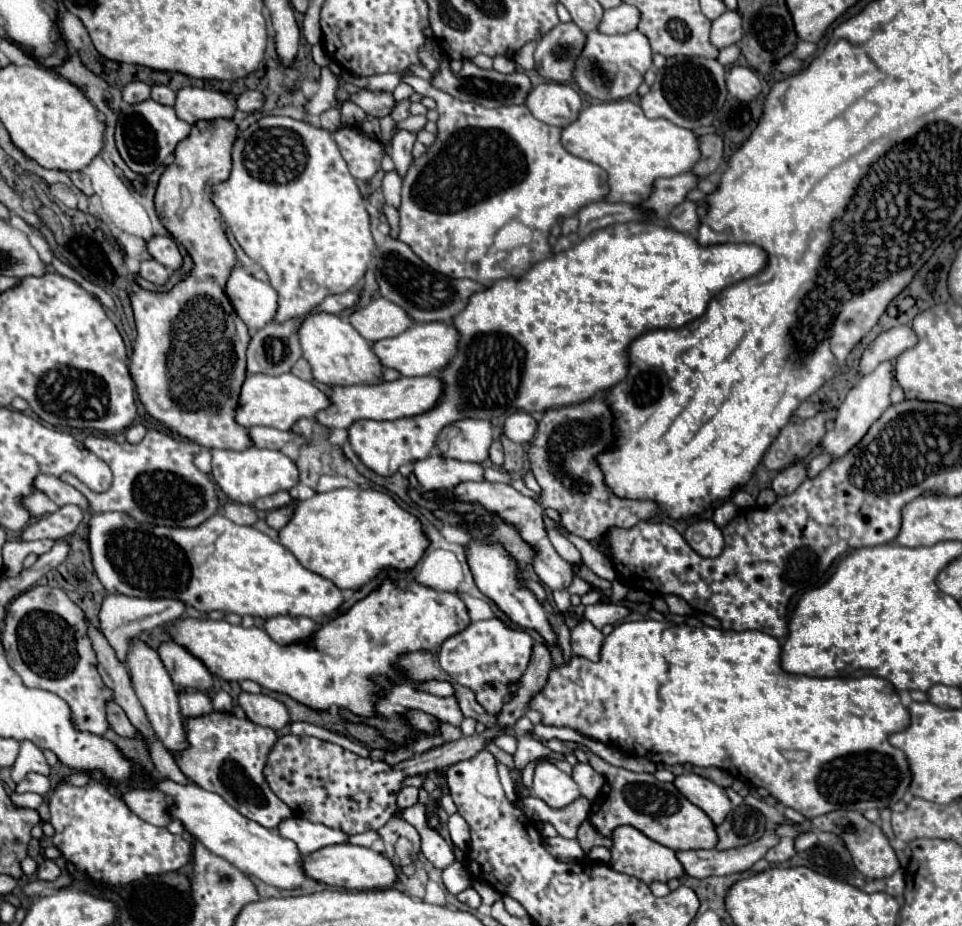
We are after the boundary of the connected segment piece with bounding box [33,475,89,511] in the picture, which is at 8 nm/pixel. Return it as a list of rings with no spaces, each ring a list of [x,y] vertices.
[[[37,475],[35,481],[33,481],[33,485],[35,485],[37,491],[41,491],[41,493],[45,493],[49,499],[53,499],[59,507],[73,503],[73,505],[79,505],[83,511],[89,509],[87,499],[85,499],[75,487],[71,487],[69,483],[61,481],[61,479],[55,477],[55,475]]]

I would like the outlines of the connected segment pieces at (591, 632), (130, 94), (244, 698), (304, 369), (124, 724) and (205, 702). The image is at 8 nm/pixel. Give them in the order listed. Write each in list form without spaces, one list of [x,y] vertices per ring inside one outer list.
[[[581,621],[571,629],[571,649],[575,655],[585,657],[589,661],[599,659],[599,649],[603,645],[603,633],[589,621]]]
[[[131,81],[123,89],[123,101],[127,101],[127,103],[139,103],[139,101],[149,99],[149,93],[151,93],[151,87],[147,83],[143,83],[143,81]]]
[[[243,691],[239,695],[239,705],[243,707],[247,719],[257,723],[257,725],[279,731],[289,723],[289,715],[287,715],[285,705],[277,699],[271,699],[267,695],[263,695],[263,693],[253,695],[253,693]]]
[[[299,359],[299,361],[293,365],[291,373],[297,375],[297,377],[301,377],[301,379],[305,379],[305,381],[311,381],[311,379],[313,379],[313,375],[311,375],[311,367],[309,367],[309,363],[307,363],[305,359]]]
[[[107,701],[107,721],[109,721],[109,727],[119,737],[125,737],[125,739],[137,739],[137,737],[141,737],[137,733],[137,729],[133,729],[131,721],[125,717],[125,711],[115,701]]]
[[[177,691],[179,695],[179,707],[181,707],[181,715],[183,719],[189,717],[199,717],[199,715],[207,715],[213,711],[211,699],[205,693],[187,693],[187,691]]]

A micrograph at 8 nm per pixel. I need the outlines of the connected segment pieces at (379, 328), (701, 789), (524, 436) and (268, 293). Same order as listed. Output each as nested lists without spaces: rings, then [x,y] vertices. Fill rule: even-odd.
[[[383,297],[371,299],[367,307],[359,307],[349,315],[349,323],[369,341],[379,341],[403,333],[411,319],[409,315]]]
[[[695,773],[679,775],[679,777],[675,777],[675,787],[693,805],[697,805],[701,811],[705,811],[715,825],[721,825],[721,821],[725,821],[725,817],[731,811],[731,801],[729,801],[725,789],[705,777],[699,777]]]
[[[517,411],[507,417],[503,433],[515,443],[529,443],[535,435],[535,429],[537,429],[537,421],[529,413]]]
[[[239,265],[233,267],[225,293],[249,329],[259,329],[273,321],[277,311],[277,291],[269,283],[243,271]]]

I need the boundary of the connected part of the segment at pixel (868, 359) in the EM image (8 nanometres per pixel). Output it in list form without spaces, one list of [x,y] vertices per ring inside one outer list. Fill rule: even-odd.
[[[901,325],[901,327],[893,327],[885,333],[881,333],[879,337],[875,337],[865,353],[861,355],[859,361],[859,373],[871,373],[879,363],[883,361],[893,361],[897,359],[905,349],[911,349],[917,343],[915,333],[911,331],[909,325]]]

